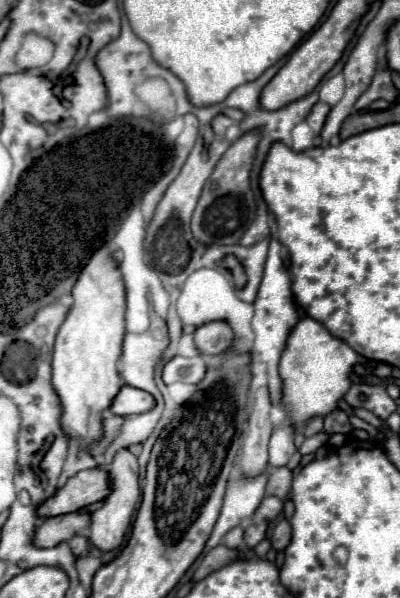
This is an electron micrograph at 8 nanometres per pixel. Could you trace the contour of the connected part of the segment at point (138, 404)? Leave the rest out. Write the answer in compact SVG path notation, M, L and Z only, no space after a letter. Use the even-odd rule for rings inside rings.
M124 385L124 387L118 391L118 395L114 397L114 401L112 401L112 405L110 405L110 411L112 411L114 415L126 417L126 415L132 415L132 413L150 411L152 407L154 407L154 399L152 399L150 393Z

